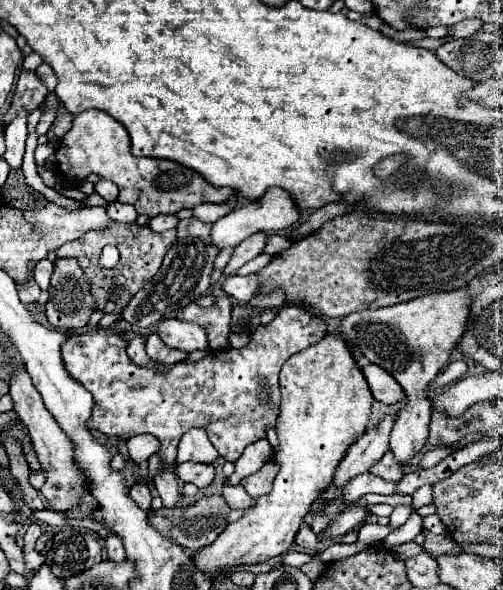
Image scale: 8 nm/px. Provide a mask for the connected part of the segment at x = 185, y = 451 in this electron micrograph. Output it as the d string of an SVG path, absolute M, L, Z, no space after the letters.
M191 428L183 434L179 442L179 456L177 462L199 462L199 464L213 464L219 458L215 446L209 442L207 432L201 428Z

